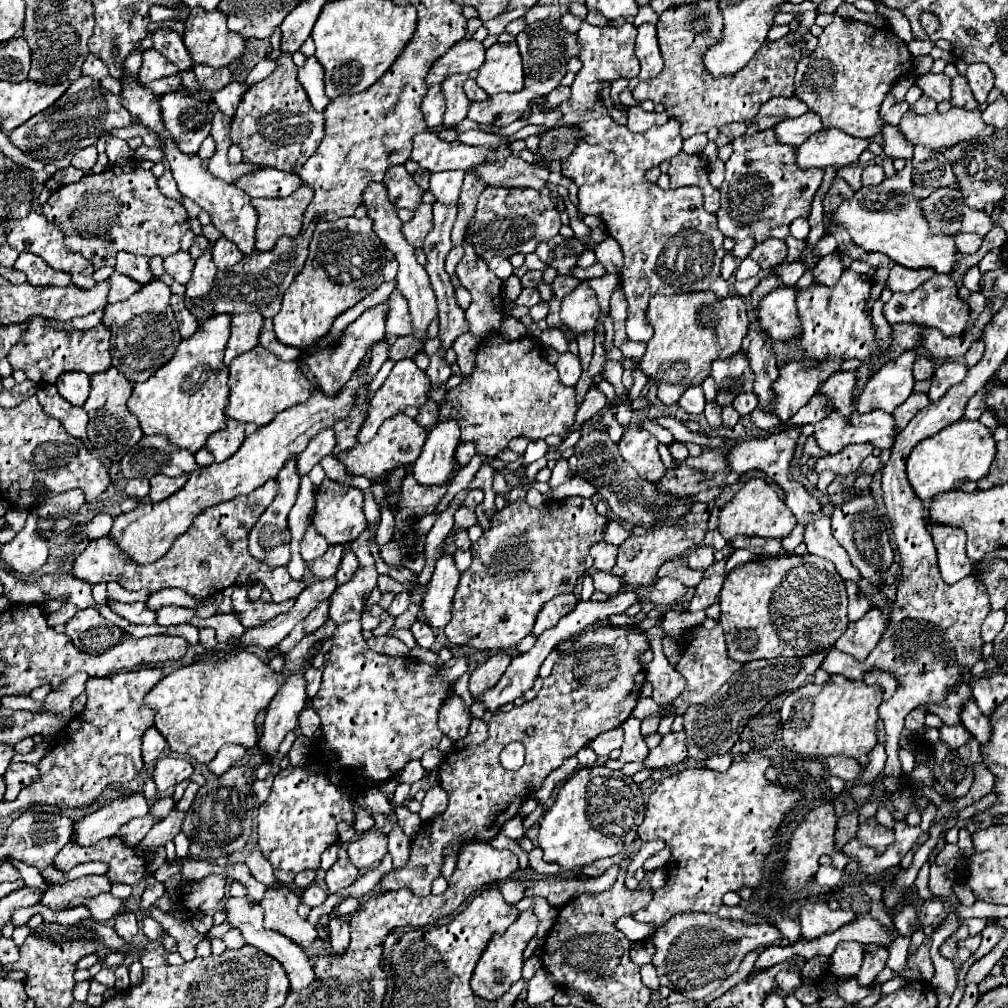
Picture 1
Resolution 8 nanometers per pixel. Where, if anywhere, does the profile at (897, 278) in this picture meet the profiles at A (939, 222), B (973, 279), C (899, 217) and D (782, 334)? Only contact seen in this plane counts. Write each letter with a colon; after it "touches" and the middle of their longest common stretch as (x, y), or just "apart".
A: apart
B: apart
C: touches (915, 268)
D: apart

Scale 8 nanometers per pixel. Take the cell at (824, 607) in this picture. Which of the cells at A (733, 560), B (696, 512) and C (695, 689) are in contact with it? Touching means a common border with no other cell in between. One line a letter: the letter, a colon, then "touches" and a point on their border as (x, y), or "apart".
A: touches (742, 563)
B: apart
C: touches (726, 645)

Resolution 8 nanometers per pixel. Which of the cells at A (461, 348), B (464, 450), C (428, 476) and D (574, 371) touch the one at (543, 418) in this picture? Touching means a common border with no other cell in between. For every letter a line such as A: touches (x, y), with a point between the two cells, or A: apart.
A: touches (474, 362)
B: touches (472, 442)
C: touches (457, 423)
D: touches (560, 379)

